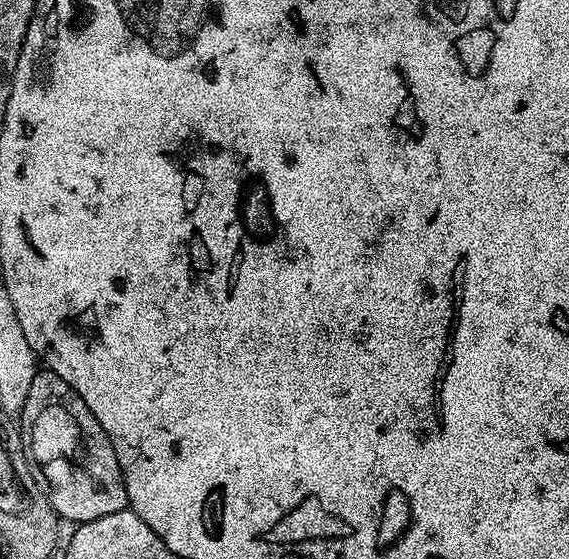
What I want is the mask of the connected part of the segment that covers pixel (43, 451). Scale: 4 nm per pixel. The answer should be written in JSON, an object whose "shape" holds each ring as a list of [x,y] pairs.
{"shape":[[[42,370],[34,375],[32,386],[28,389],[28,402],[24,402],[20,413],[20,424],[24,429],[29,459],[40,469],[41,479],[48,489],[50,504],[63,521],[80,525],[96,518],[104,518],[104,514],[127,511],[126,487],[110,439],[104,434],[100,422],[96,422],[92,410],[84,406],[84,398],[80,398],[80,394],[76,394],[76,390],[72,390],[72,386],[64,382],[64,378],[49,370]]]}

